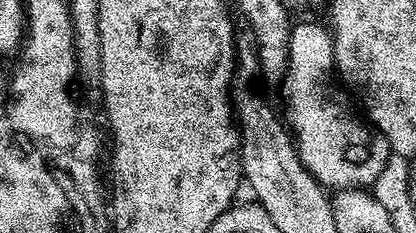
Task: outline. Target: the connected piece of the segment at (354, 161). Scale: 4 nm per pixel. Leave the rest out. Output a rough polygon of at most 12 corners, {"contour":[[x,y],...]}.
{"contour":[[291,30],[281,91],[299,161],[327,190],[366,189],[393,153],[335,97],[335,51]]}

